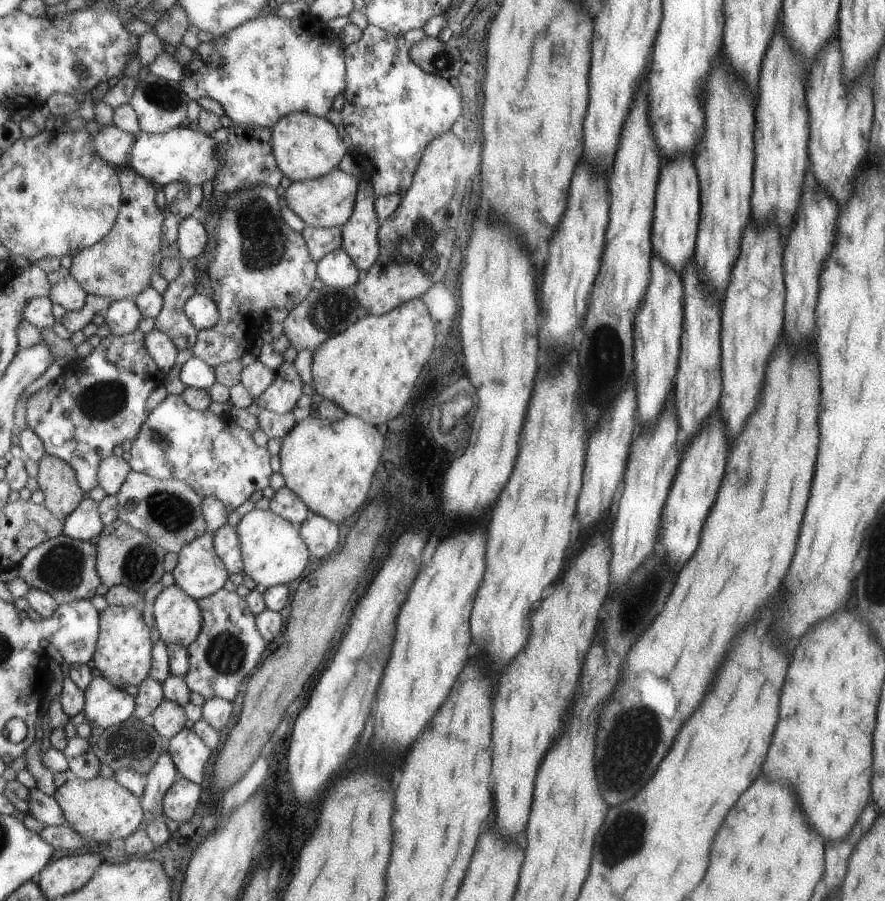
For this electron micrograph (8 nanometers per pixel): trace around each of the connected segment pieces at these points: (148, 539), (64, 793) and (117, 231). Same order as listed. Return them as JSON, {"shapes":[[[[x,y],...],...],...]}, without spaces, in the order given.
{"shapes":[[[[120,518],[106,525],[99,535],[98,573],[102,582],[111,588],[125,585],[138,593],[145,593],[155,586],[165,574],[165,554],[168,550],[151,535],[123,522]]],[[[71,775],[56,789],[54,797],[62,806],[70,825],[77,833],[89,838],[94,845],[105,846],[116,838],[125,841],[128,836],[139,830],[145,818],[141,799],[113,776],[96,776],[86,781]]],[[[129,166],[120,168],[123,187],[122,208],[111,232],[98,243],[80,250],[72,257],[71,274],[90,295],[115,301],[135,298],[151,286],[153,274],[160,272],[165,257],[163,223],[169,212],[157,206],[158,188]]]]}

